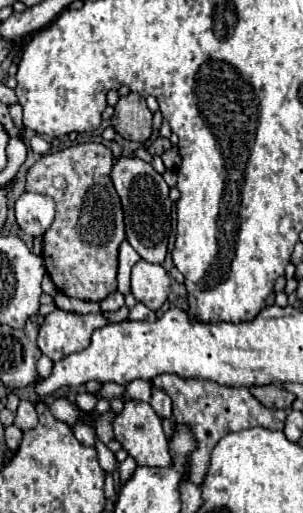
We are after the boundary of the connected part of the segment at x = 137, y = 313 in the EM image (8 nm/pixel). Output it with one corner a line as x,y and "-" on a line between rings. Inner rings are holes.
135,304
135,308
129,312
129,318
131,320
147,320
147,322
153,322
157,316
155,316
155,312
153,310
149,310
147,306
143,306
143,304

